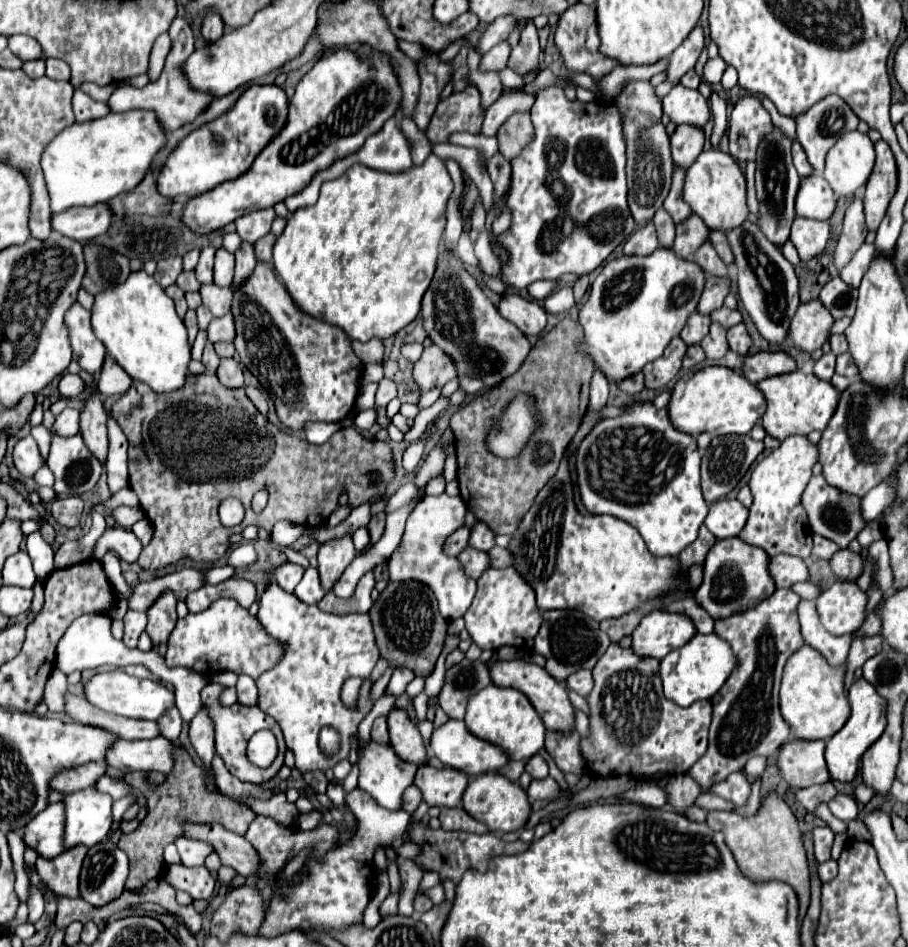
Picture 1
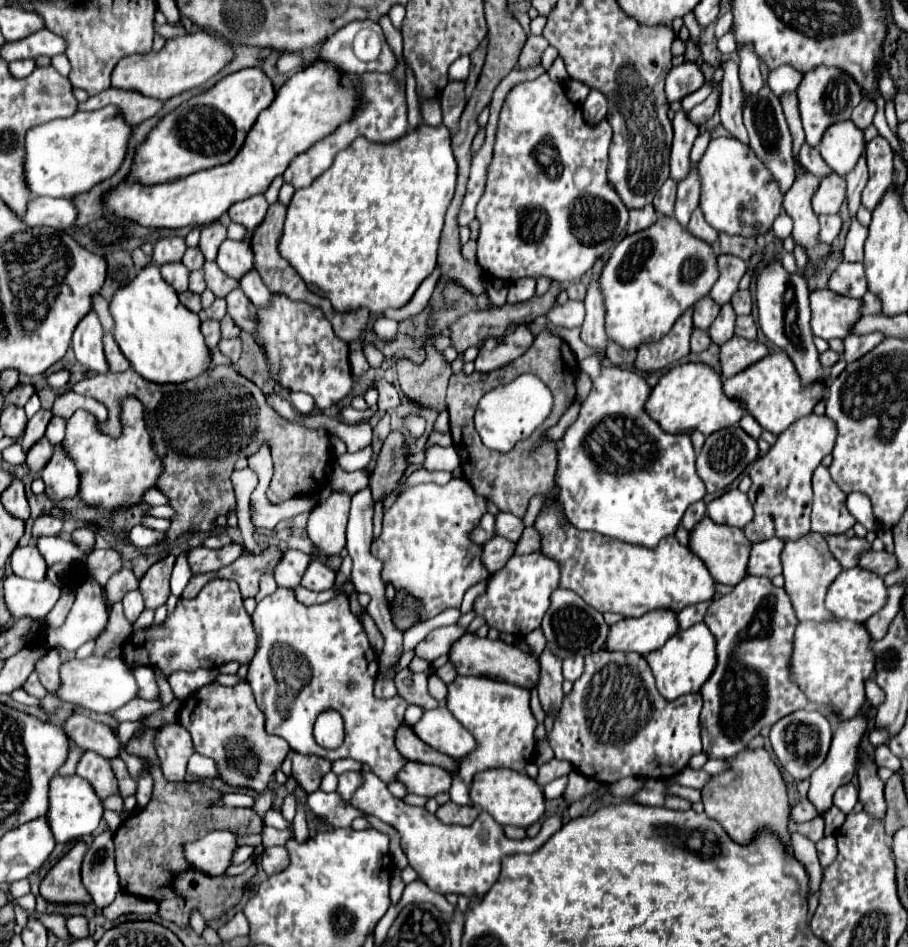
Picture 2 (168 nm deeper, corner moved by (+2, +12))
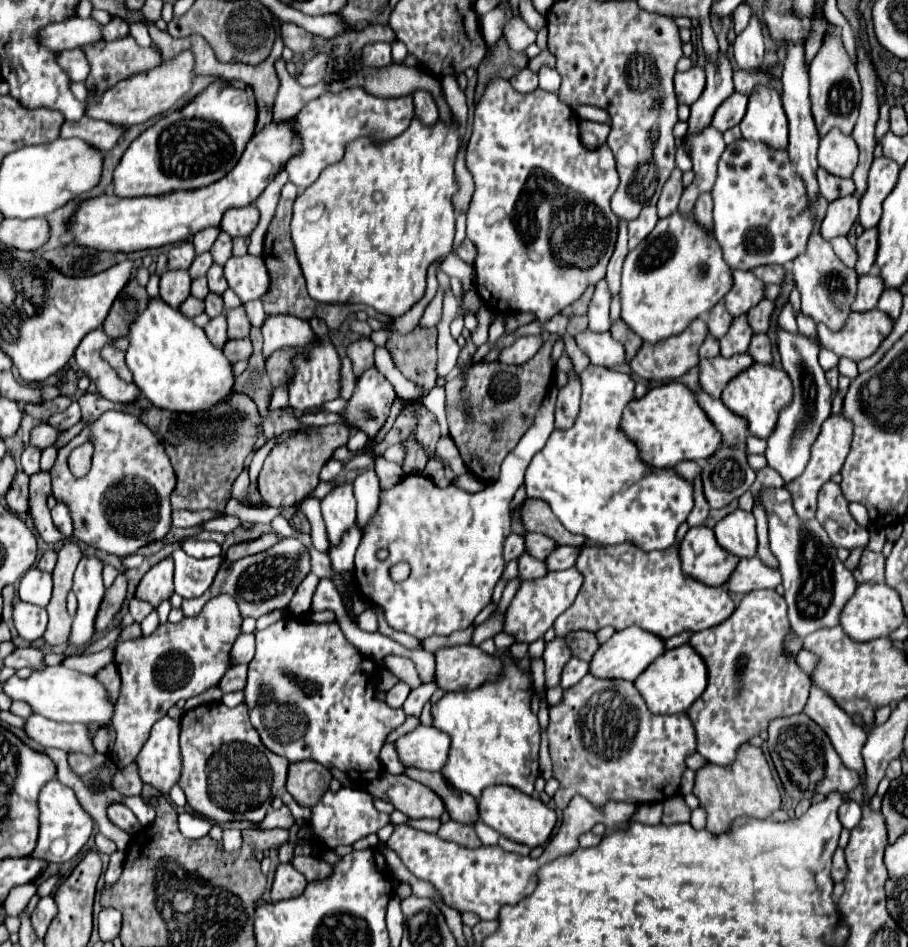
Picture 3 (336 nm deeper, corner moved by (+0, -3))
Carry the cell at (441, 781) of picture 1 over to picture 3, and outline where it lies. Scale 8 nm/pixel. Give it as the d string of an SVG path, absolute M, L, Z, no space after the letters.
M384 772L366 784L366 790L382 800L390 800L396 810L410 818L440 818L444 812L442 798L428 786L408 778L406 774Z

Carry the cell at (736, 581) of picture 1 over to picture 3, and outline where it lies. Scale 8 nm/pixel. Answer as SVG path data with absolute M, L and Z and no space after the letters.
M708 526L690 528L678 548L684 574L706 586L724 586L740 562L716 542Z

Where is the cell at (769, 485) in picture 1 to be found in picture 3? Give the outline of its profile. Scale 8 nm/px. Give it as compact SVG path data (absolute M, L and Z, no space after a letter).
M840 414L836 416L830 416L824 424L822 424L822 430L816 438L816 442L812 444L812 450L810 450L810 460L808 460L808 466L806 470L794 478L792 482L784 484L784 488L792 494L792 506L798 514L798 518L814 518L816 516L816 496L818 496L818 490L822 488L824 482L830 480L832 474L838 474L846 456L848 456L848 450L850 450L850 442L852 442L852 424L848 424L848 420Z

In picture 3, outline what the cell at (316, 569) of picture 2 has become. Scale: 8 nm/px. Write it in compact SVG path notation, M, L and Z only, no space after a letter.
M320 580L318 588L316 588L314 596L312 596L312 610L314 612L332 610L332 612L336 612L338 618L346 616L342 600L340 600L340 594L338 594L338 590L336 590L332 580Z

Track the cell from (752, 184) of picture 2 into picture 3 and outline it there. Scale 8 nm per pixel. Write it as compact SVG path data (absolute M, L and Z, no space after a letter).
M738 140L728 144L718 162L718 178L712 188L714 200L714 238L724 252L724 260L730 268L750 270L762 264L788 264L796 258L796 252L804 252L808 232L812 232L812 218L808 216L808 200L804 200L804 186L796 180L792 164L786 152L772 152L764 144L750 140Z

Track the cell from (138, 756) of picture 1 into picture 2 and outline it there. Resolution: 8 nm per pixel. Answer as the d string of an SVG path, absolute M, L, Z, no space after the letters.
M72 713L62 723L62 729L66 731L66 737L74 745L78 745L86 751L96 751L98 755L102 755L106 759L118 757L120 743L118 743L116 733L108 725L94 721L84 713Z

